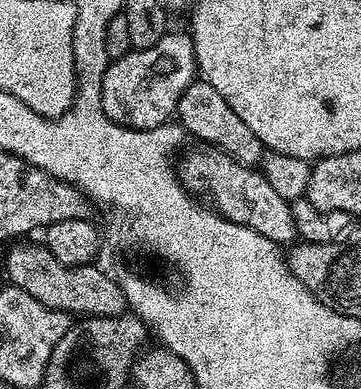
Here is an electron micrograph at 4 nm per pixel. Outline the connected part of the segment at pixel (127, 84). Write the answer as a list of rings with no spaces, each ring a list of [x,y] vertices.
[[[169,33],[149,49],[132,49],[126,51],[120,59],[108,62],[107,72],[101,81],[103,112],[114,123],[133,127],[136,131],[162,127],[170,120],[167,119],[170,115],[172,118],[178,112],[185,89],[189,89],[196,79],[195,42],[190,34]]]

